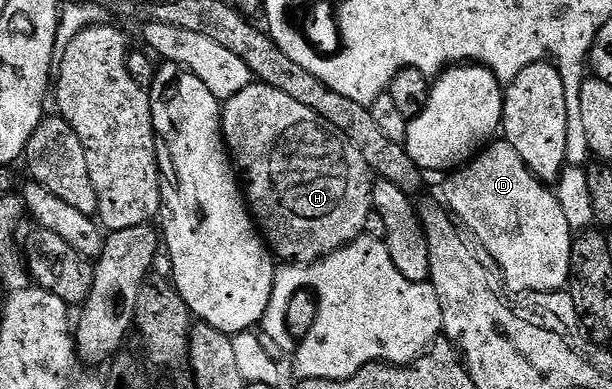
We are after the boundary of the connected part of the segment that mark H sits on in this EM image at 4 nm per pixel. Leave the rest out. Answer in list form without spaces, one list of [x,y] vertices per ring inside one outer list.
[[[251,81],[244,89],[240,89],[238,93],[222,103],[222,138],[227,151],[230,152],[230,158],[237,174],[240,176],[240,186],[246,196],[246,206],[249,207],[251,215],[254,216],[255,224],[266,246],[283,264],[305,265],[314,263],[316,260],[322,259],[323,256],[346,247],[353,239],[363,238],[368,213],[374,210],[372,172],[365,163],[364,157],[361,156],[360,149],[324,117],[320,117],[318,113],[308,109],[307,106],[300,105],[295,98],[288,97],[287,93],[282,93],[271,85]]]

